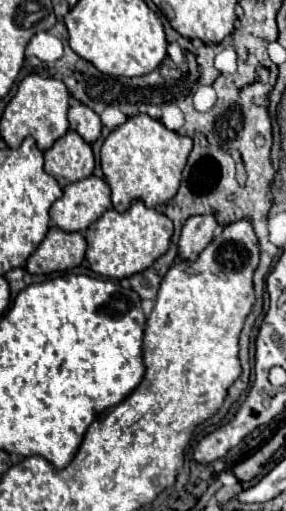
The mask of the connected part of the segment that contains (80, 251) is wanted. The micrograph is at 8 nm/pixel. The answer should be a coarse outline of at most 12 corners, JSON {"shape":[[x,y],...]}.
{"shape":[[52,227],[26,269],[34,275],[74,269],[86,239]]}

